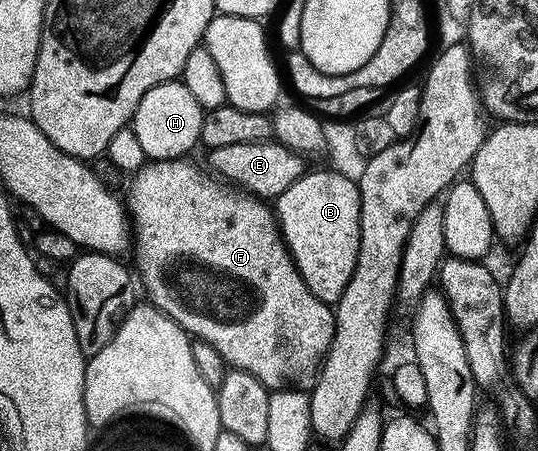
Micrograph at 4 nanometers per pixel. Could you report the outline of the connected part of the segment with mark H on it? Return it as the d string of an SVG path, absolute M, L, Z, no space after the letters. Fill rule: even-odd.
M164 81L159 83L159 87L151 87L151 91L147 91L143 99L139 99L139 107L135 111L131 127L135 131L135 139L139 139L143 146L146 158L155 161L176 161L189 155L193 148L198 148L205 115L206 110L201 108L201 104L195 100L195 95L187 91L182 81Z

